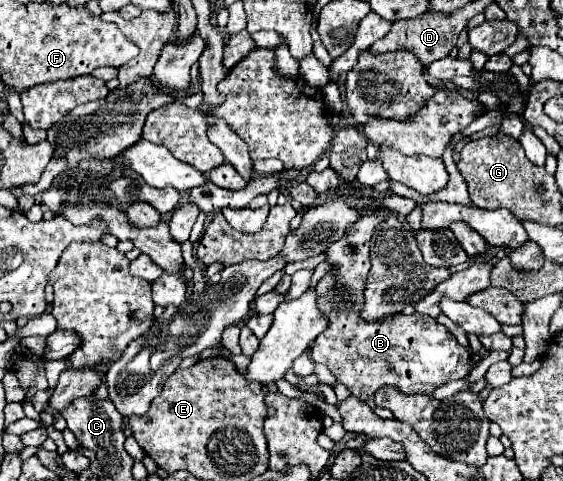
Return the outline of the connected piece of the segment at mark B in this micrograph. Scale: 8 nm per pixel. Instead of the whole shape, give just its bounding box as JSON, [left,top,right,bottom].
[310,215,472,401]

